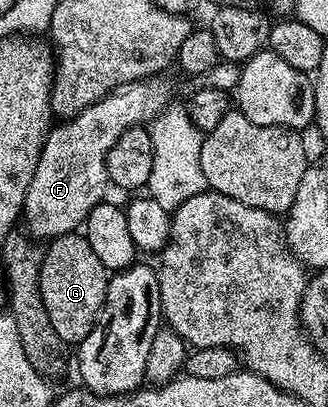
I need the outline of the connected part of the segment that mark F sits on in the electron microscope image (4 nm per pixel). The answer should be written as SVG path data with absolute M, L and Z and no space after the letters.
M153 76L143 78L140 82L127 82L78 116L61 121L49 129L38 156L38 168L34 168L30 188L24 197L22 222L28 225L26 230L31 237L51 240L79 231L88 219L88 213L99 202L105 201L104 189L110 186L104 167L108 150L118 136L122 136L122 132L132 126L151 123L168 108L168 86L162 79Z

